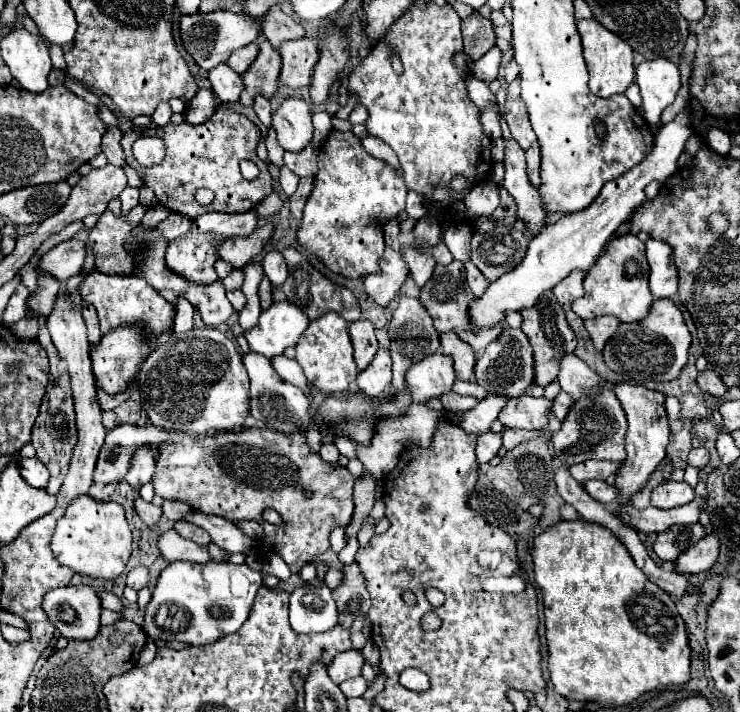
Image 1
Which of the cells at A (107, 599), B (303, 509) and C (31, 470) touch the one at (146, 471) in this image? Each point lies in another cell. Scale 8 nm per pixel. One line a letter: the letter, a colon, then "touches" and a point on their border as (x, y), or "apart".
A: apart
B: touches (155, 466)
C: apart

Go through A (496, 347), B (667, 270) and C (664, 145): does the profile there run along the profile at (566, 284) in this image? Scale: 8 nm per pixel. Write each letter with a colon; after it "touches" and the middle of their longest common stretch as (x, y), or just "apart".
A: apart
B: apart
C: touches (566, 275)

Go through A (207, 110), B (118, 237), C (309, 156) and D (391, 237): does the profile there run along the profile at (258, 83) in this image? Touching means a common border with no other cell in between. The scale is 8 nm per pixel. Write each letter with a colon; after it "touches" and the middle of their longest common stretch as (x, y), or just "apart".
A: apart
B: apart
C: apart
D: apart

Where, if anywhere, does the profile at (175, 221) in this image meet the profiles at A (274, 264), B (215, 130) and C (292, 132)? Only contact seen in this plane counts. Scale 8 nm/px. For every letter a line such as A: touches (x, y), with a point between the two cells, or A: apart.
A: apart
B: touches (182, 214)
C: apart

